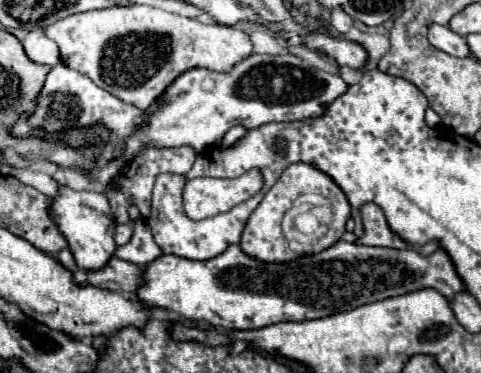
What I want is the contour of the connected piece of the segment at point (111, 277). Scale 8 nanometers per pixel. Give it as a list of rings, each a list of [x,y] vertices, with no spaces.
[[[68,249],[60,251],[56,255],[56,259],[66,269],[72,271],[76,283],[98,285],[98,287],[122,293],[130,299],[138,293],[140,285],[144,283],[144,267],[136,265],[136,263],[130,263],[130,261],[124,261],[124,259],[118,259],[118,257],[112,257],[110,263],[100,271],[82,271],[82,269],[78,269],[74,259],[72,259],[72,253]]]

